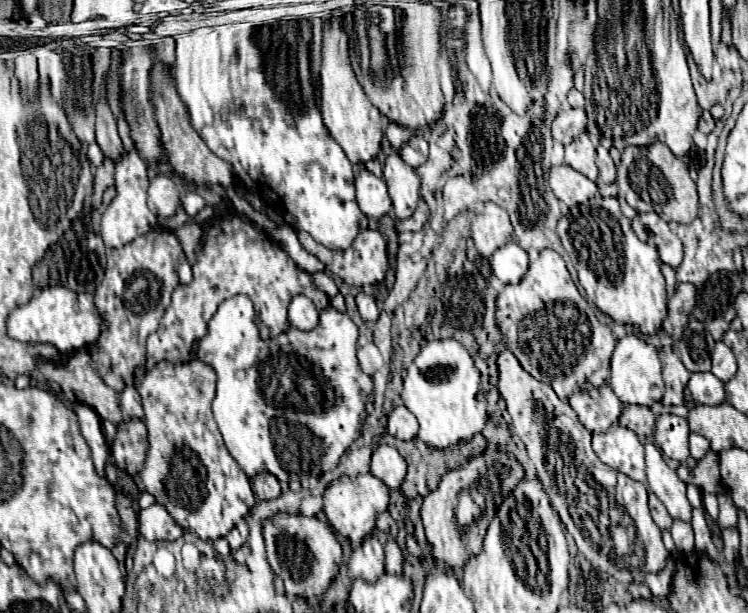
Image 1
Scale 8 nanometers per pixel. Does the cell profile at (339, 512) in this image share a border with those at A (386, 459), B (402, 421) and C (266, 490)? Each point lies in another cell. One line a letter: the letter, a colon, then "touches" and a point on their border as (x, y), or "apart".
A: touches (380, 480)
B: apart
C: apart

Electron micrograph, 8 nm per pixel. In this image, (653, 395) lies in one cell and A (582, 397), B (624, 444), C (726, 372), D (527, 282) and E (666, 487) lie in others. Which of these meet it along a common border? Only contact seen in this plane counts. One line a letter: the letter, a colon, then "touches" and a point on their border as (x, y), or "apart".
A: touches (615, 393)
B: apart
C: apart
D: touches (610, 361)
E: apart

